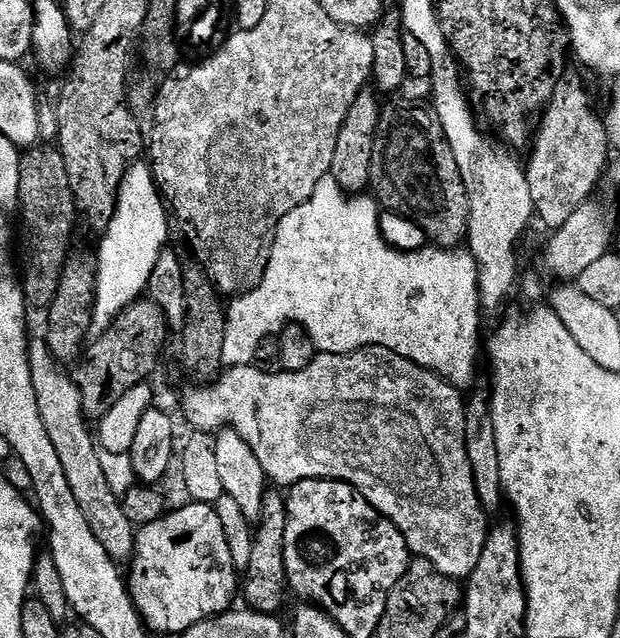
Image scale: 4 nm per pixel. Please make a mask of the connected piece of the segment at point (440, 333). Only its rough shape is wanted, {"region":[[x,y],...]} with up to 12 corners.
{"region":[[327,176],[229,303],[224,367],[306,329],[466,388],[482,301],[466,248],[397,250]]}

